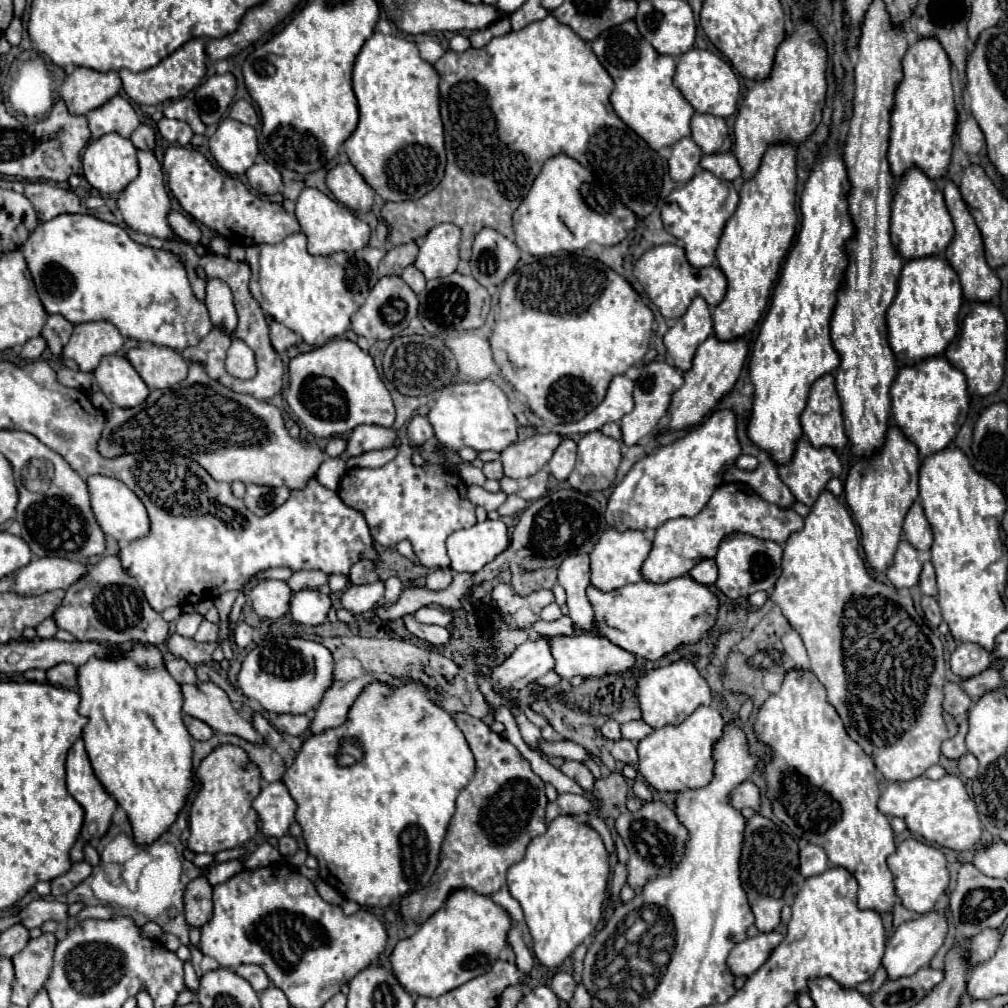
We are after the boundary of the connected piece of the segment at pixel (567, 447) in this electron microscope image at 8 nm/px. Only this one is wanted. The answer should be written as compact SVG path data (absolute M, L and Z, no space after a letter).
M564 437L560 447L554 451L554 455L548 463L548 469L558 481L564 481L570 475L570 471L574 469L574 463L576 463L576 443L572 439Z

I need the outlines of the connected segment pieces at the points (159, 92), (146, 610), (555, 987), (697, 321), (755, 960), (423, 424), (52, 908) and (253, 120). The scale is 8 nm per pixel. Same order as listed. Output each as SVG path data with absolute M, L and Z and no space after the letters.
M190 39L180 49L176 49L172 55L168 55L164 61L160 61L156 67L140 71L140 73L120 69L118 75L122 79L122 87L124 87L126 95L134 103L158 105L158 103L164 103L168 99L180 99L180 97L188 95L206 75L206 63L208 63L208 55L204 49L204 39Z
M106 555L96 565L90 565L88 571L66 589L66 597L56 609L54 621L58 629L72 633L78 641L126 647L130 643L160 645L168 639L168 623L148 605L140 585L122 569L120 559L114 555Z
M556 973L554 979L552 979L552 985L550 985L550 987L552 987L552 991L556 993L558 999L562 999L562 1001L570 1001L572 995L574 995L574 987L576 987L576 983L574 983L574 979L572 979L570 973Z
M696 297L690 303L688 311L664 335L666 351L680 371L688 371L692 367L692 357L698 345L710 333L712 333L712 315L708 303L702 297Z
M778 931L760 933L756 937L742 941L728 955L728 967L734 975L752 975L766 963L766 959L776 949L776 945L780 945L780 941L782 935Z
M414 415L408 425L408 441L412 447L420 447L424 441L428 441L434 435L434 429L430 421L422 415Z
M34 899L24 909L20 909L20 913L18 913L20 925L24 925L26 929L34 929L50 919L64 921L64 919L68 919L66 909L68 907L56 899Z
M244 99L234 101L234 105L230 107L230 117L236 119L236 121L242 121L242 123L246 123L246 125L252 125L252 127L258 123L258 113L256 113L256 109L252 107L252 103L248 103L248 101L244 101Z

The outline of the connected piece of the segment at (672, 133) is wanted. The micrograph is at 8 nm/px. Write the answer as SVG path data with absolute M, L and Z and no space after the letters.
M624 21L612 29L602 31L592 41L592 51L596 53L602 67L614 79L614 91L610 103L616 115L640 135L654 151L670 147L676 141L690 135L690 119L694 107L684 99L684 95L674 87L676 61L670 55L660 55L636 29L634 21Z

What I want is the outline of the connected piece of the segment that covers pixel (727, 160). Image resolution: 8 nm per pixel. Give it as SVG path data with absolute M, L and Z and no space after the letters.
M716 153L716 155L704 155L702 161L700 161L702 169L714 173L716 177L720 179L726 179L726 181L734 181L742 169L736 161L736 157L732 153Z

